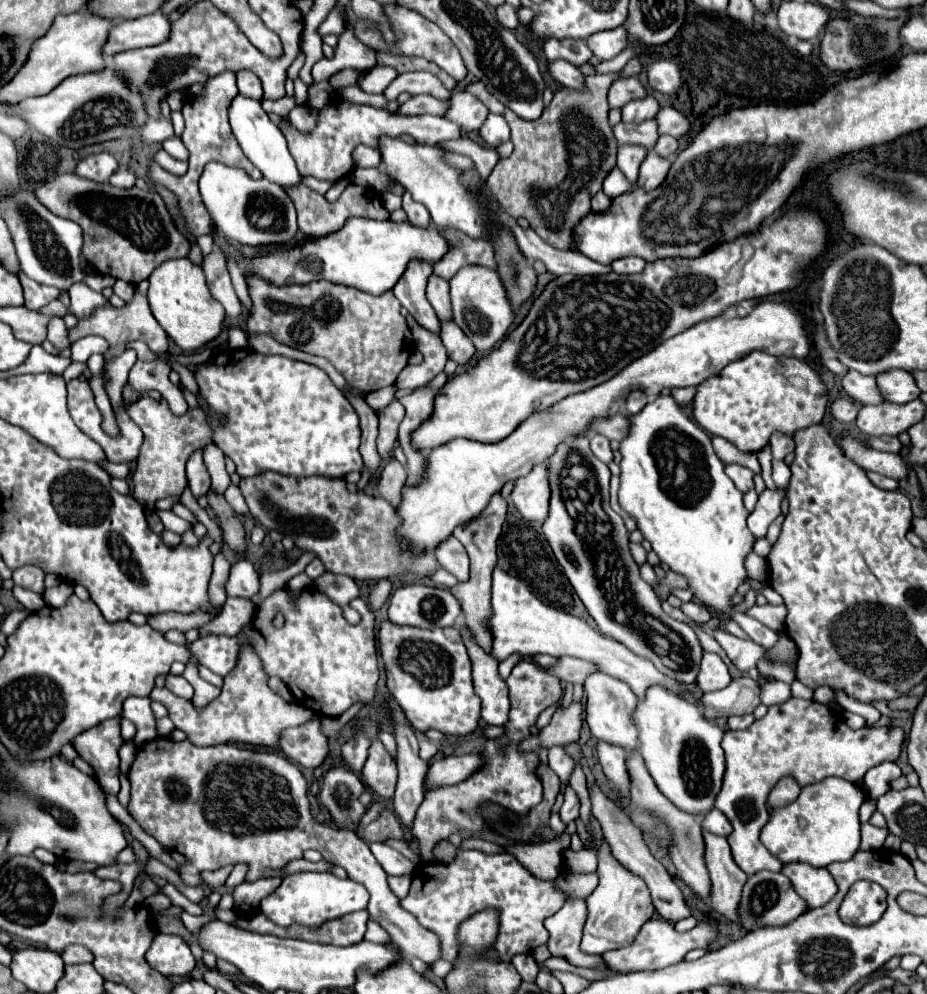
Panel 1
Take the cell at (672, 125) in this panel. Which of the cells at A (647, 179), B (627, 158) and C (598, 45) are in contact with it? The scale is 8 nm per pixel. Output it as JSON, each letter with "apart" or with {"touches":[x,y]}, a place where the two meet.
{"A":"apart","B":"apart","C":"apart"}

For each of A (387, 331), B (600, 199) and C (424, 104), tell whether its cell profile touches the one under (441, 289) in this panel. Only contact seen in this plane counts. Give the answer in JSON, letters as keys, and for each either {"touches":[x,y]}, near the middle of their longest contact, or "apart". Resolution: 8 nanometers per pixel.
{"A":"apart","B":"apart","C":"apart"}

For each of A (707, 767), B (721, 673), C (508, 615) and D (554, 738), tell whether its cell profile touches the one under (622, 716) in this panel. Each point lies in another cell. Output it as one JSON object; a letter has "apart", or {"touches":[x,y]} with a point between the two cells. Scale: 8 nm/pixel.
{"A":{"touches":[636,725]},"B":"apart","C":{"touches":[621,680]},"D":{"touches":[583,710]}}

